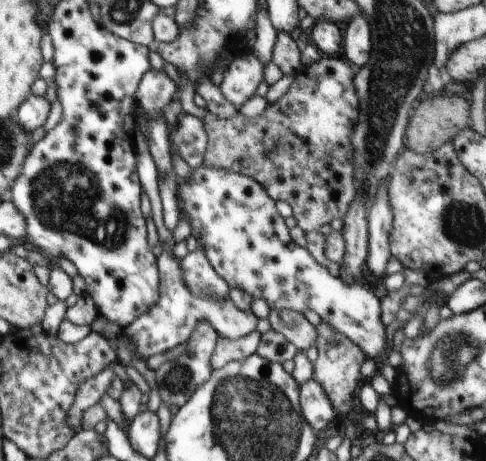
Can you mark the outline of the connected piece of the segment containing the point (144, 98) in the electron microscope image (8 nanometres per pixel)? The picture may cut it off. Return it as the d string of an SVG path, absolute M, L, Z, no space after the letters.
M150 69L139 82L135 99L142 110L160 112L178 95L176 84L165 71Z

